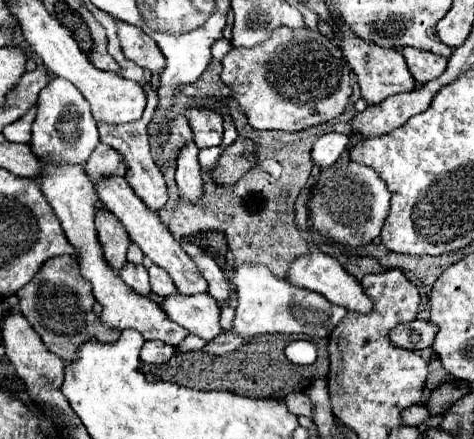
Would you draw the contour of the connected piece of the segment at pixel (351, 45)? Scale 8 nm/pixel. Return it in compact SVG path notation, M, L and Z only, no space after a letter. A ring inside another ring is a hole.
M336 18L340 30L340 46L342 46L342 52L346 56L346 60L350 62L352 66L352 72L356 74L358 78L358 84L360 84L360 90L362 90L362 98L368 100L368 104L376 104L376 102L382 102L384 98L388 96L394 96L398 92L410 92L416 88L416 82L414 78L410 76L410 70L406 66L406 60L402 54L398 54L396 50L386 50L386 48L380 48L376 44L366 44L366 40L358 40L358 36L354 36L350 32L350 28L346 28L346 24L342 24L338 18Z

